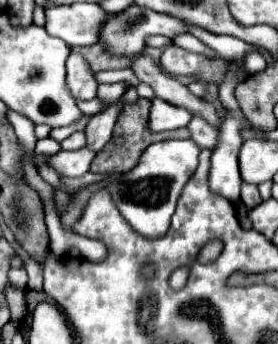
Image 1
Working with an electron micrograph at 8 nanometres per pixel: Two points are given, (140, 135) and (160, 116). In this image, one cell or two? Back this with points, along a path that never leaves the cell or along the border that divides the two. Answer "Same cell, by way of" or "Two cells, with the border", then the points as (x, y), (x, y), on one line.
Two cells, with the border (151, 103), (148, 126), (149, 129), (153, 131), (153, 133), (160, 133), (180, 128), (187, 128)

